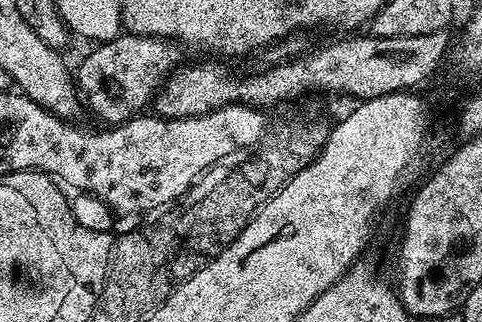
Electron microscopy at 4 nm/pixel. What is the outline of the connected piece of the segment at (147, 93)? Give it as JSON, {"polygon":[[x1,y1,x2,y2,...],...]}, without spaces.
{"polygon":[[125,32,113,41,106,41,95,46,93,53,84,57,84,62,74,73,74,80,78,86,78,92,83,104,92,108,96,117,104,120,103,124,108,127,123,125,132,117,139,117,145,112,144,109,153,104,154,98,164,88,169,77,181,68,181,46,177,42,169,41,162,37,139,37,137,33]]}

